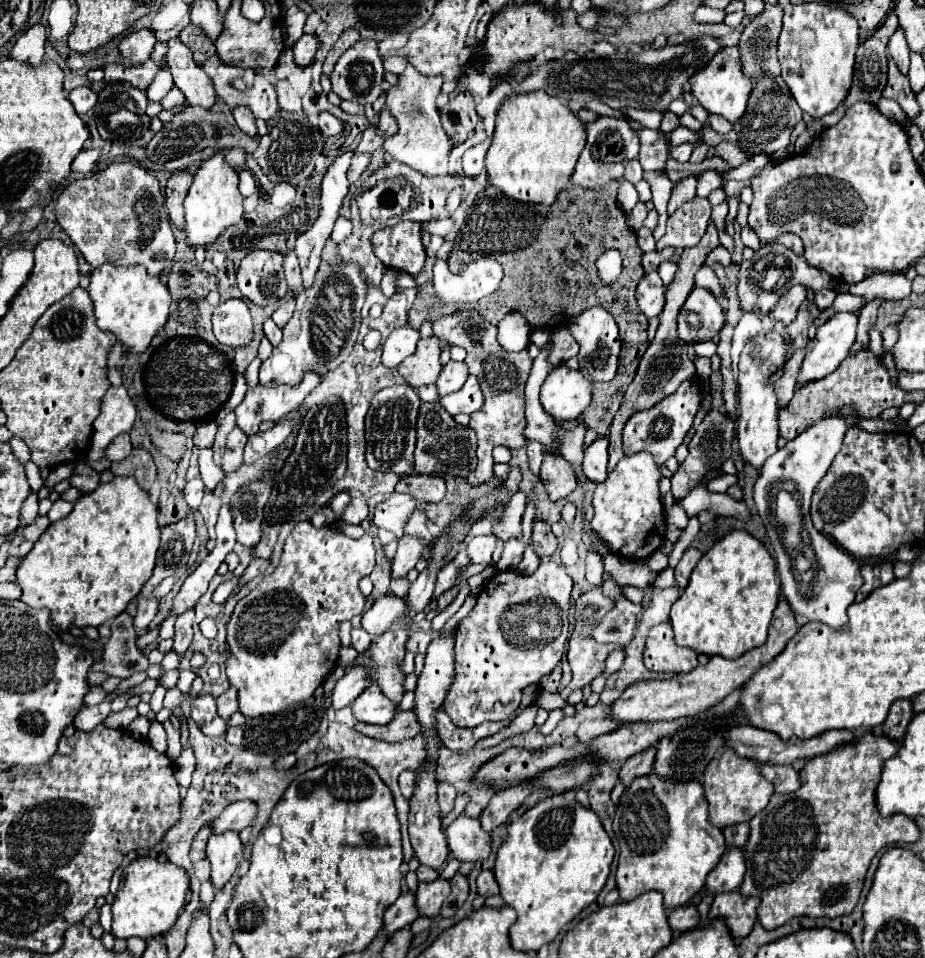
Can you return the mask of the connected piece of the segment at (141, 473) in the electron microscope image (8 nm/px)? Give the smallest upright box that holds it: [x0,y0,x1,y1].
[110,449,156,491]

